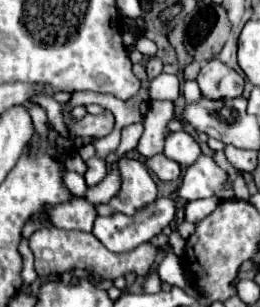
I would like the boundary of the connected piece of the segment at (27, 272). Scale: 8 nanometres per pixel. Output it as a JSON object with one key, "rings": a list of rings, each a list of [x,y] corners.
{"rings":[[[23,240],[19,244],[19,254],[23,258],[23,268],[21,268],[21,280],[23,280],[23,288],[31,286],[35,280],[37,280],[37,274],[35,274],[35,268],[33,268],[33,254],[27,246],[27,240]]]}

